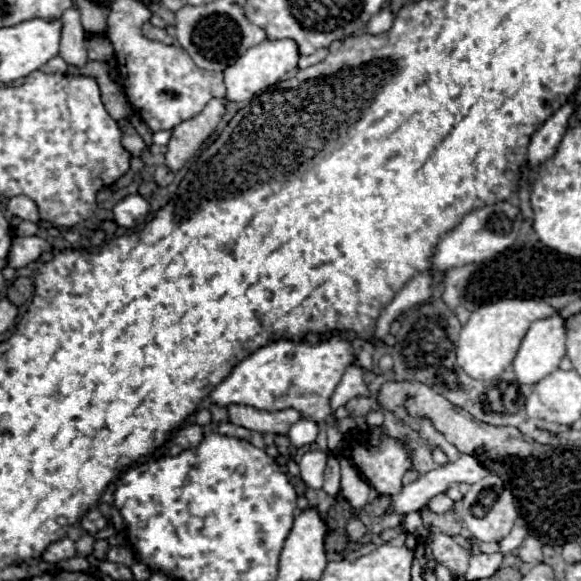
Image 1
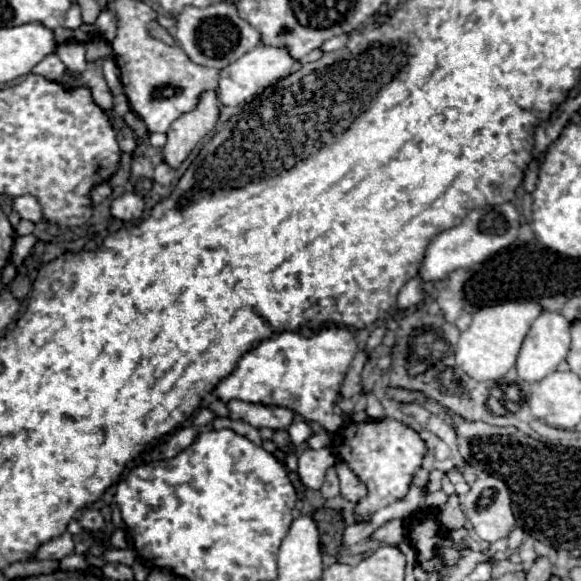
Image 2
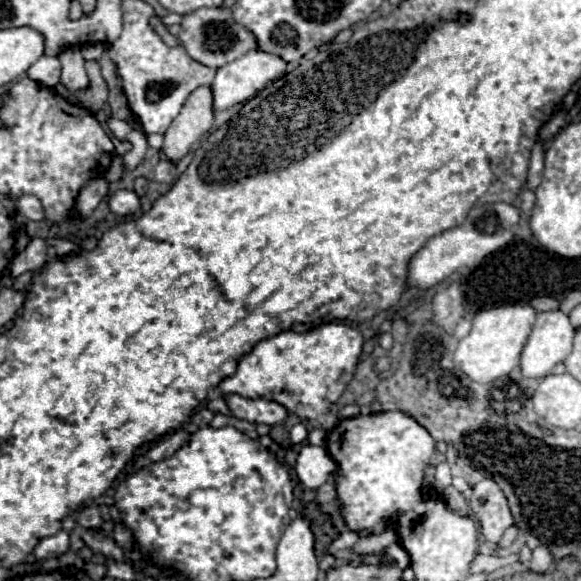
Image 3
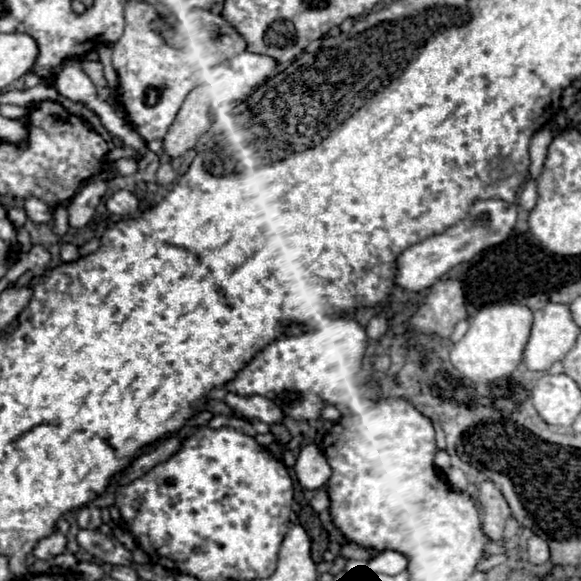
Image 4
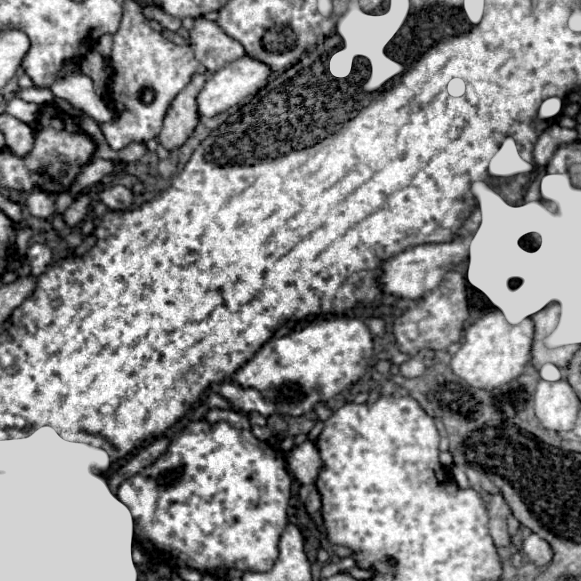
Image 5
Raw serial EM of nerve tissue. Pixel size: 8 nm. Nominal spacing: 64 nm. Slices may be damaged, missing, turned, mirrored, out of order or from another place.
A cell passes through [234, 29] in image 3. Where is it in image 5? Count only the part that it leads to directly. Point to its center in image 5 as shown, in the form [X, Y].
[213, 48]

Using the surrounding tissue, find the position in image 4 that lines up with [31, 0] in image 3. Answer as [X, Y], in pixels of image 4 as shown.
[32, 3]

